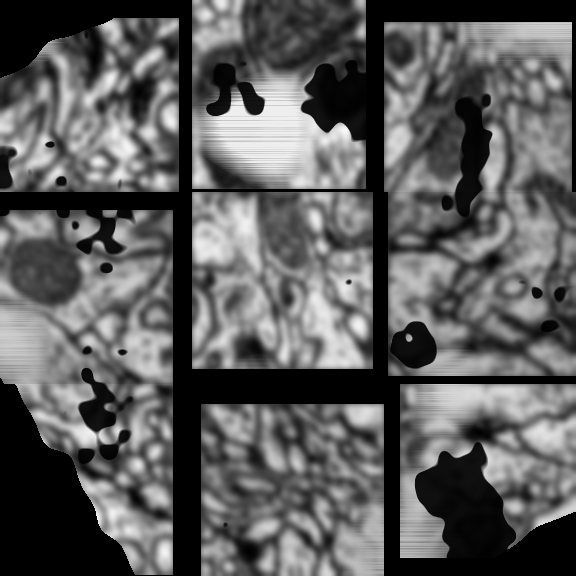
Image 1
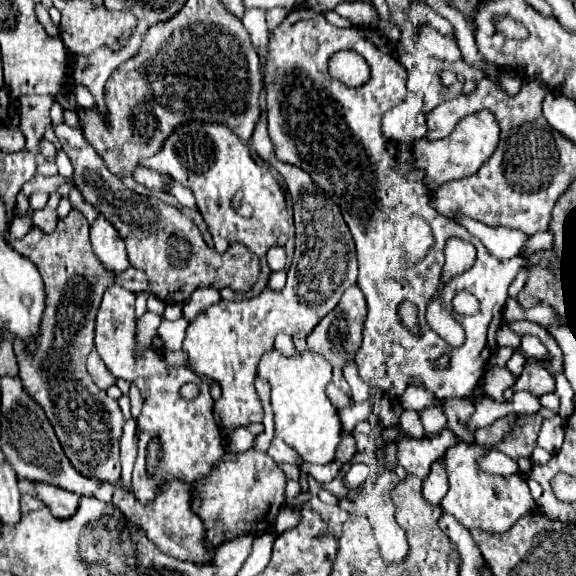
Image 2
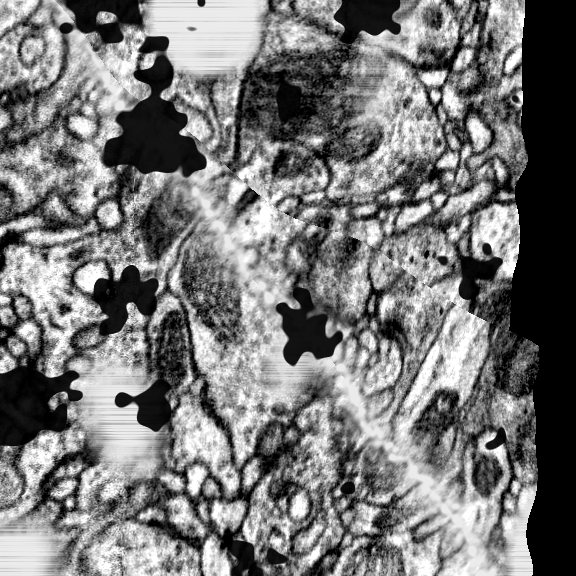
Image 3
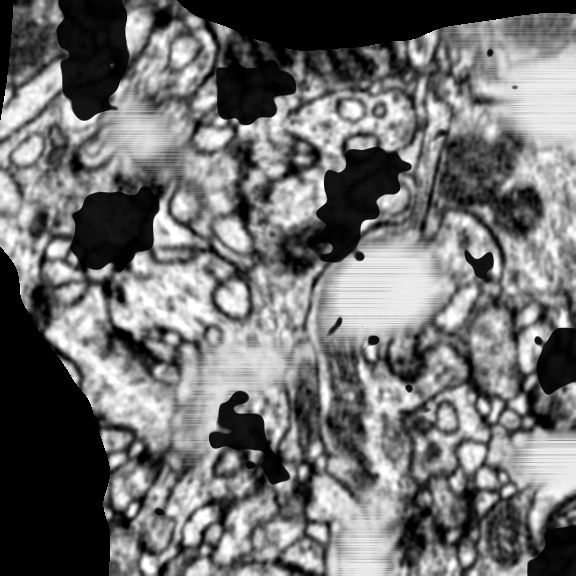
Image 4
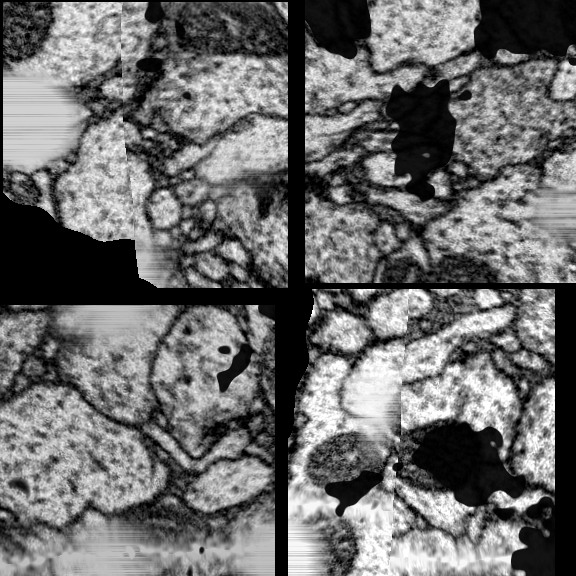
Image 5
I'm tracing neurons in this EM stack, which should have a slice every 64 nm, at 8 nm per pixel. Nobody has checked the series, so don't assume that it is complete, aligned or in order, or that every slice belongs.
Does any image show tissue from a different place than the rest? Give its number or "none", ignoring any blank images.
5

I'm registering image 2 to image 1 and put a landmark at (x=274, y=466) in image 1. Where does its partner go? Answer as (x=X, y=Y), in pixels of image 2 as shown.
(x=442, y=419)

